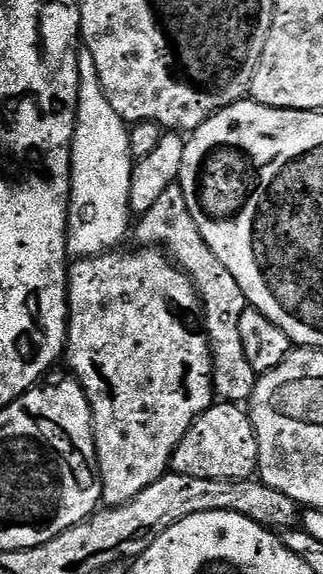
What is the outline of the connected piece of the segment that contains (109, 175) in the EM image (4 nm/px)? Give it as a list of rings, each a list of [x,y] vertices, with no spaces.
[[[79,51],[78,73],[78,121],[74,127],[74,144],[70,148],[70,214],[66,218],[66,251],[71,257],[85,258],[117,249],[121,245],[118,243],[131,231],[132,213],[128,190],[132,186],[132,170],[136,162],[130,157],[128,146],[130,128],[120,118],[120,114],[112,110],[108,98],[104,98],[104,90],[96,74],[96,62],[92,62],[90,52]]]

